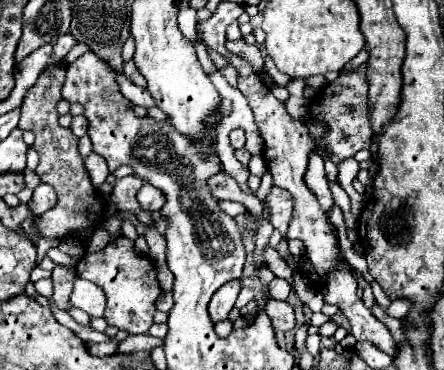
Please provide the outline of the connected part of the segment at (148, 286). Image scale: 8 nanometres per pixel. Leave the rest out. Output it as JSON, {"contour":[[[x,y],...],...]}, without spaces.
{"contour":[[[120,236],[112,240],[104,250],[96,254],[86,254],[78,262],[78,276],[94,282],[104,290],[108,300],[104,318],[110,326],[116,326],[118,330],[124,330],[128,334],[146,334],[150,330],[150,326],[154,324],[152,318],[156,312],[156,300],[162,290],[156,280],[154,264],[134,252],[134,242],[130,238]]]}

